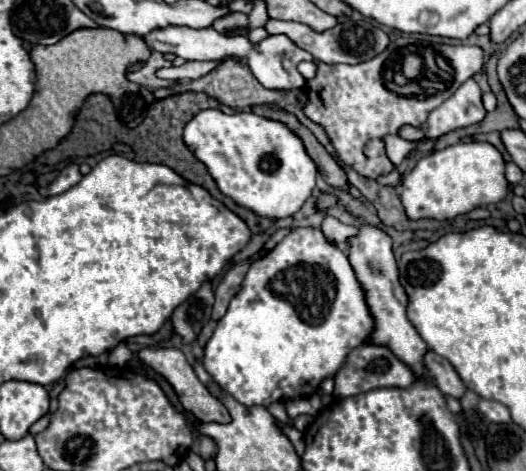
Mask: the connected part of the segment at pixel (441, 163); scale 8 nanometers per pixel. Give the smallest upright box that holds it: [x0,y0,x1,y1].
[399,143,509,221]

